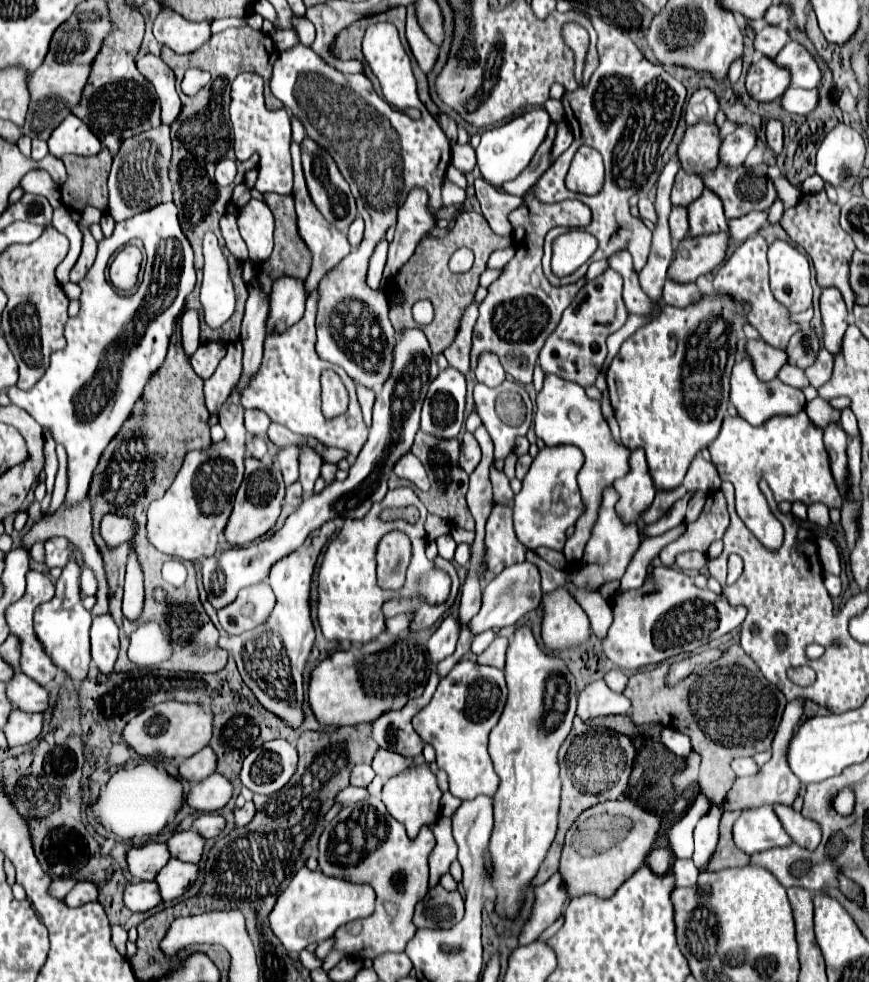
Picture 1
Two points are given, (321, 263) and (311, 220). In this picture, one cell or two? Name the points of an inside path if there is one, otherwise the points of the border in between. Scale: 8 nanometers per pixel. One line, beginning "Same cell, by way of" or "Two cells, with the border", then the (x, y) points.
Same cell, by way of (313, 242)

